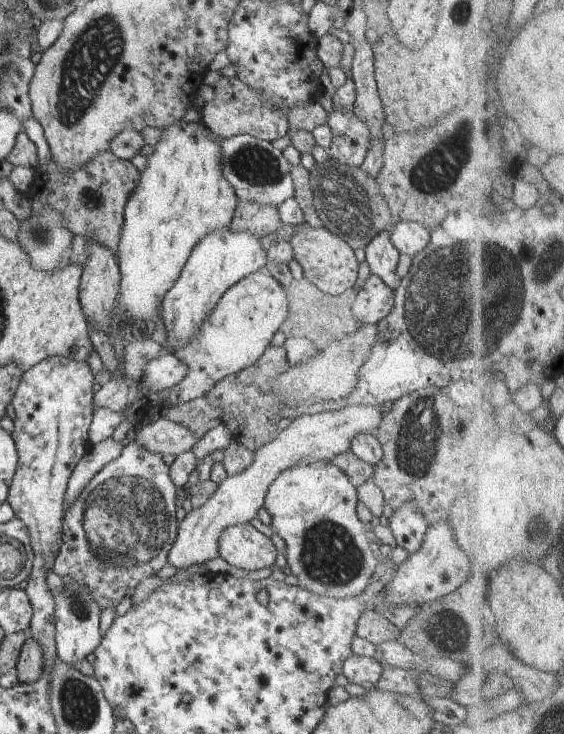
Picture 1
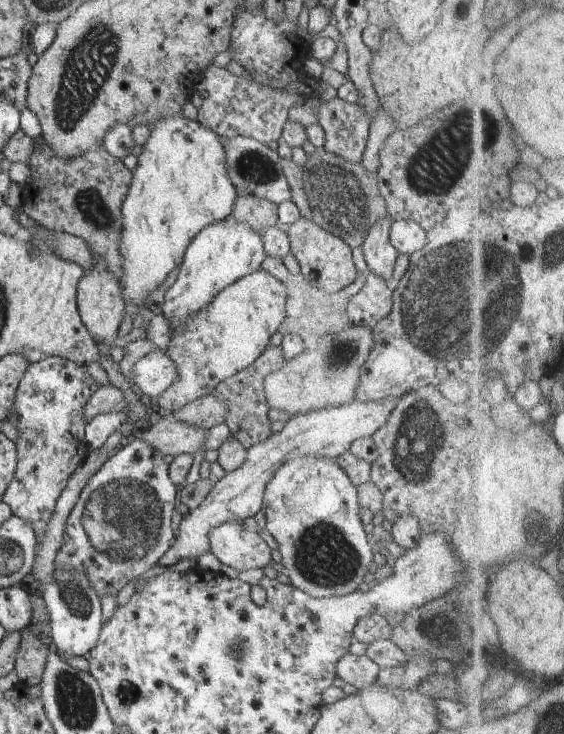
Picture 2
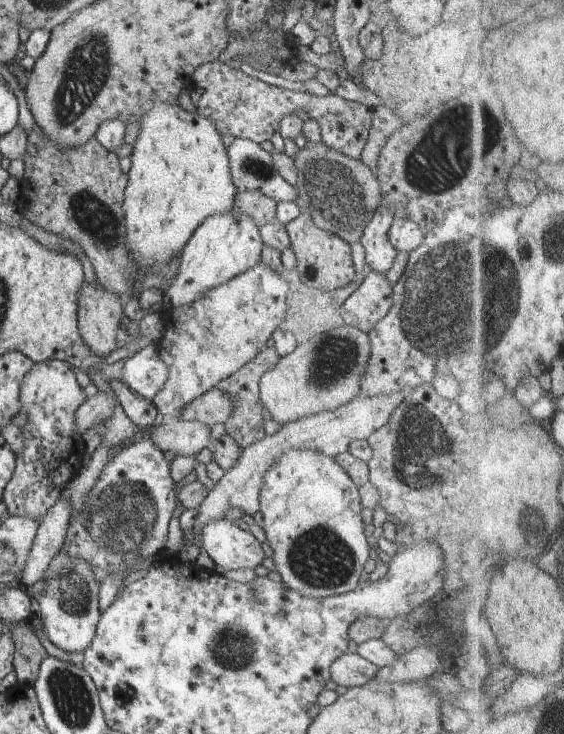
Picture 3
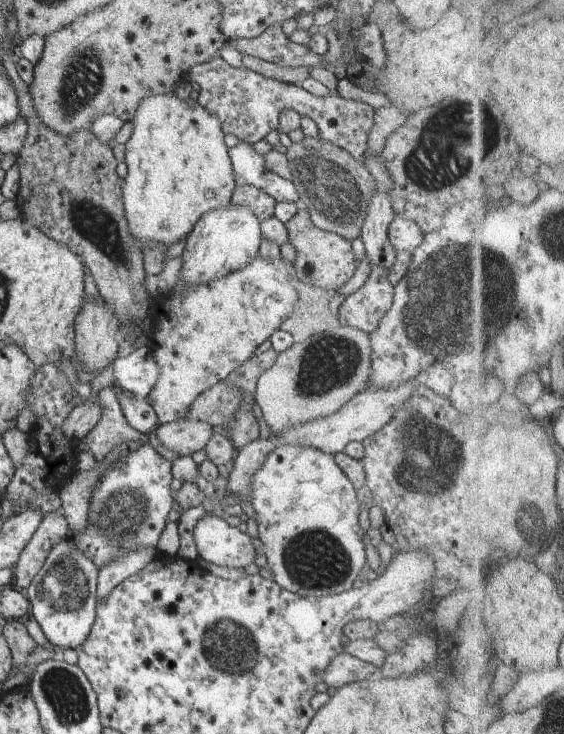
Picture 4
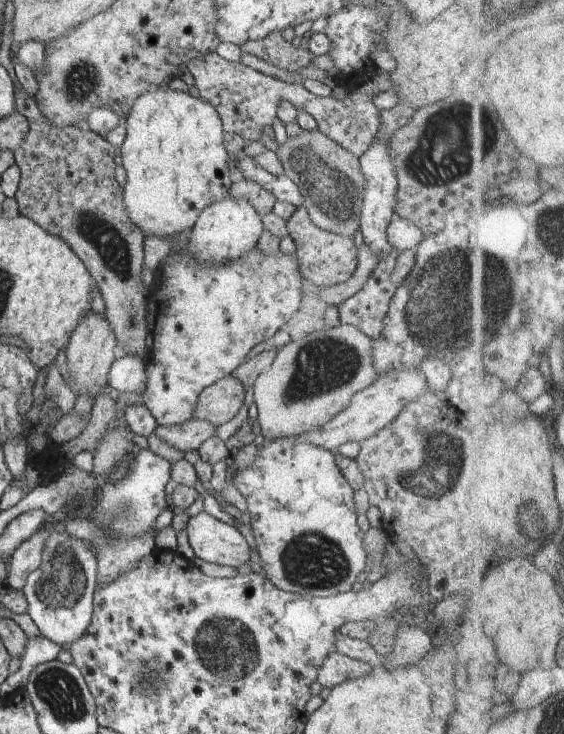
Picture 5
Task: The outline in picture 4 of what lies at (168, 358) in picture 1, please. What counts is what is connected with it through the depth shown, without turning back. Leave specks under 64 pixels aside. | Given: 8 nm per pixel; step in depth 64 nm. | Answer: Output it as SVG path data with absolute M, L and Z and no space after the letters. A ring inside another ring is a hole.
M146 344L126 357L116 356L113 360L114 387L147 399L160 372L152 356L153 350L152 344Z

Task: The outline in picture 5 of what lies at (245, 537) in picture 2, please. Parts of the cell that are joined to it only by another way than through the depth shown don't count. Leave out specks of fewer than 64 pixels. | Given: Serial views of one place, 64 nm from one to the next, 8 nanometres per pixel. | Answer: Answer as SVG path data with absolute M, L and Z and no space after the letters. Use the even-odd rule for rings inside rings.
M206 511L189 518L187 532L195 556L210 564L236 568L250 561L250 546L240 531Z

